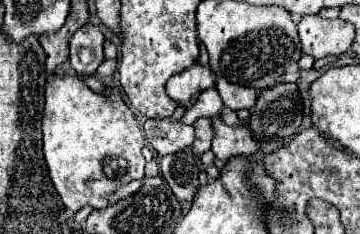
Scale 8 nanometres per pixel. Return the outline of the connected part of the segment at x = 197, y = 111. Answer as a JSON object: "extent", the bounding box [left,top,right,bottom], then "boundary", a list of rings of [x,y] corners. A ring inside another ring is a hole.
{"extent":[179,88,221,124],"boundary":[[[209,88],[209,90],[205,90],[199,98],[197,98],[197,102],[191,106],[191,108],[187,108],[187,112],[181,116],[181,120],[179,122],[183,122],[183,124],[193,124],[197,118],[209,118],[209,116],[219,116],[221,114],[221,98],[217,96],[217,90],[215,88]]]}

